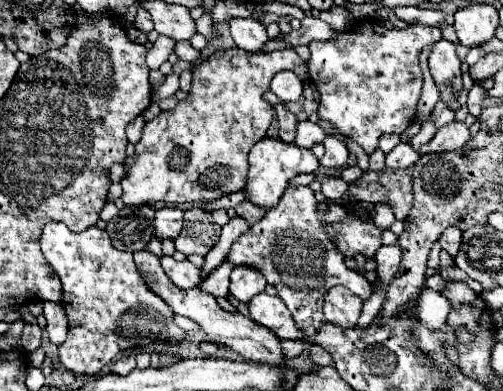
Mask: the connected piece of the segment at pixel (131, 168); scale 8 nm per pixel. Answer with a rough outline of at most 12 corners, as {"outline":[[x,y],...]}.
{"outline":[[294,49],[216,51],[146,123],[126,205],[242,191]]}

